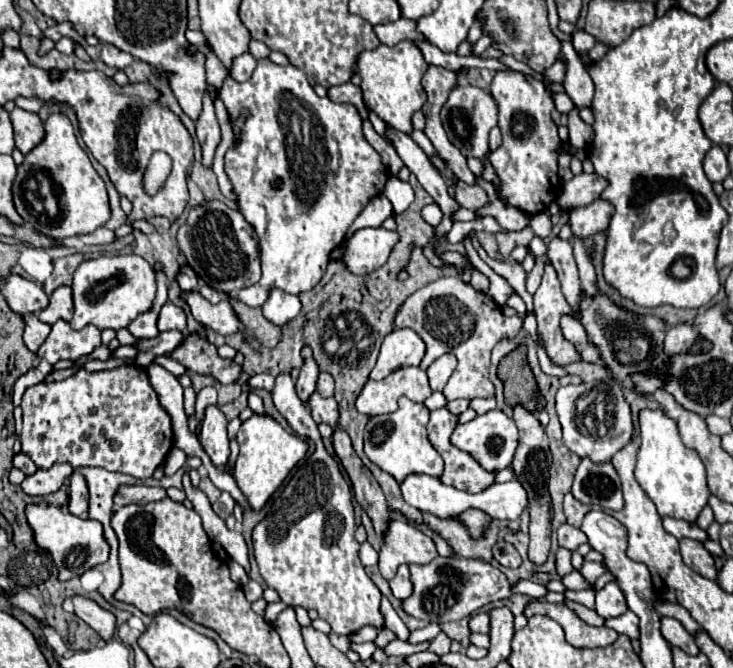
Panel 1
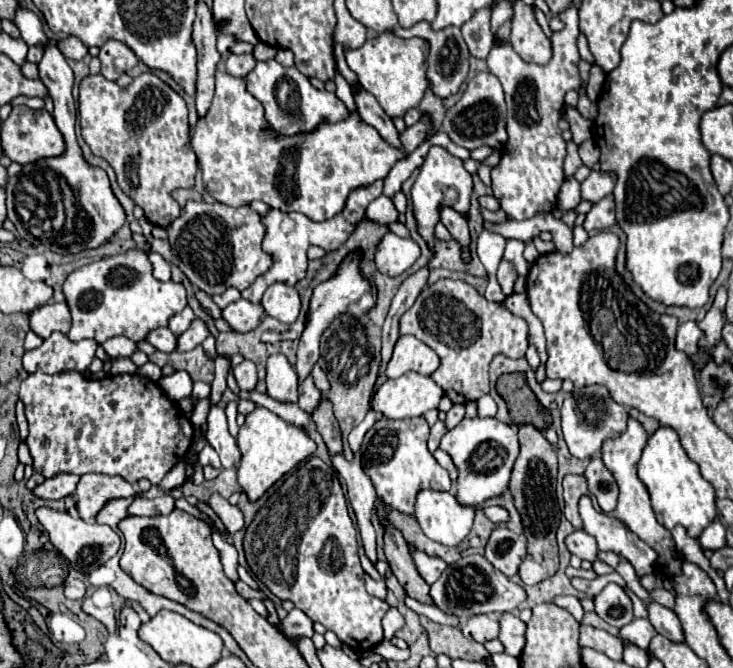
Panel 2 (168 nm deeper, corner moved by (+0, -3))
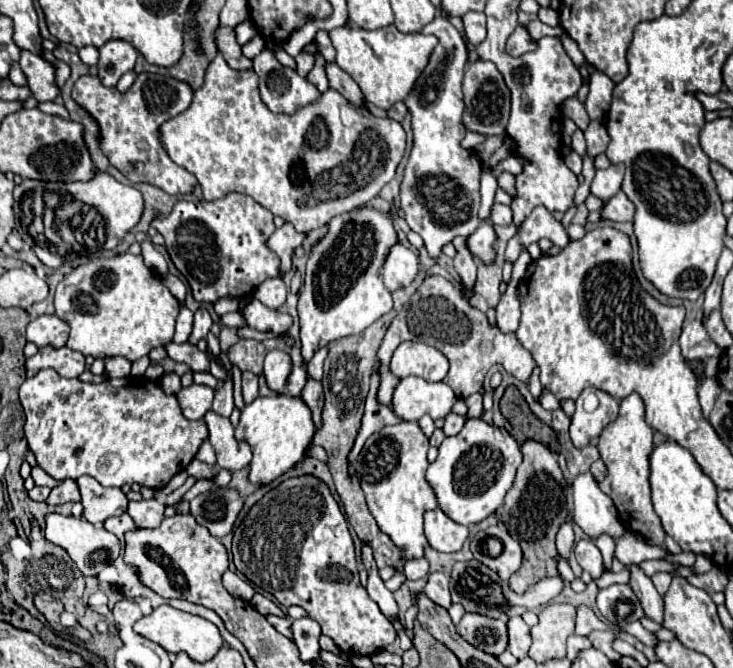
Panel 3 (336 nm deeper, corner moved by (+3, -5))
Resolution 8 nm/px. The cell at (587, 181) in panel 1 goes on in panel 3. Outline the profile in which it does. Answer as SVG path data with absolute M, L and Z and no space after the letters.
M611 165L609 169L597 169L597 175L591 183L591 193L597 195L601 201L609 201L619 189L623 179L623 167Z

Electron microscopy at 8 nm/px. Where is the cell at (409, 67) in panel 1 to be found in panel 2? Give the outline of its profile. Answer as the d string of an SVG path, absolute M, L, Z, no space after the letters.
M380 33L368 39L360 49L346 51L348 67L358 75L360 85L376 97L380 107L392 119L404 117L406 111L420 105L424 91L428 89L426 57L428 57L428 43L424 39L418 37L400 39L392 33Z

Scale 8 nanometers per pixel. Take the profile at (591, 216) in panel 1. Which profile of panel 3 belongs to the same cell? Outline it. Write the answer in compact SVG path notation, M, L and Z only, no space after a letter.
M619 191L615 197L611 197L605 203L603 219L609 221L633 221L633 203L629 203L629 197Z

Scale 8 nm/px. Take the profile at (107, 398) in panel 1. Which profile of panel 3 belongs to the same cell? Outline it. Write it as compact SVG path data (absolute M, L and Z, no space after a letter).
M43 369L39 371L35 377L29 377L25 379L25 383L21 385L21 391L19 391L19 399L21 399L21 405L23 405L23 411L27 415L27 421L25 421L25 437L27 437L27 443L29 443L29 449L33 451L39 467L49 473L51 477L55 479L77 479L81 475L91 475L95 477L101 485L105 487L121 487L125 483L133 485L145 485L145 487L151 487L151 489L163 489L173 475L177 475L179 471L183 471L195 457L197 449L201 447L201 443L209 437L209 431L207 431L207 425L203 423L203 419L199 421L191 421L187 419L183 413L181 413L181 407L179 407L179 401L175 395L167 395L159 383L155 381L149 381L147 377L123 377L123 379L107 379L103 383L83 383L79 379L67 379L67 377L61 377L57 371L53 369Z

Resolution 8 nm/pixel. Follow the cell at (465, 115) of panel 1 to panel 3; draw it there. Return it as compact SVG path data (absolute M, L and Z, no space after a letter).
M483 59L469 63L465 69L465 79L463 79L463 95L465 95L463 123L469 131L475 131L487 137L499 135L505 131L509 111L511 111L511 99L509 99L509 89L503 81L503 75L497 71L495 63L489 63Z

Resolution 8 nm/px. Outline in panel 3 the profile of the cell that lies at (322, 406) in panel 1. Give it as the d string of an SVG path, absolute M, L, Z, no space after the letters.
M293 365L293 369L291 369L291 375L289 375L289 379L287 379L287 383L285 383L285 391L289 393L289 395L301 395L301 389L305 387L305 381L307 381L307 371L305 371L305 367L297 367L297 365Z

